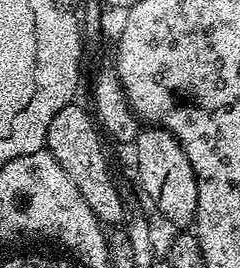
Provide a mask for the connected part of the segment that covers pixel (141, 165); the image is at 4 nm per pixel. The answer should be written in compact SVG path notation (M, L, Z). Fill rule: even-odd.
M146 126L139 131L132 145L134 151L134 164L138 167L138 184L142 192L154 203L154 208L170 224L175 224L175 229L186 230L194 223L194 215L198 209L198 179L192 170L192 164L188 162L188 156L176 142L176 138L168 130Z

